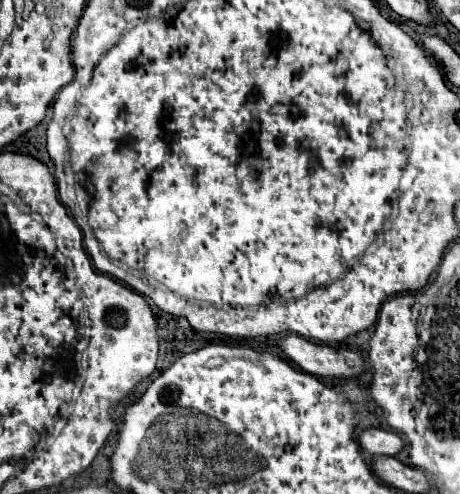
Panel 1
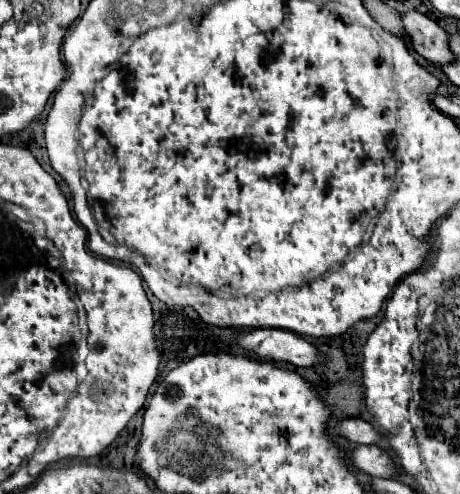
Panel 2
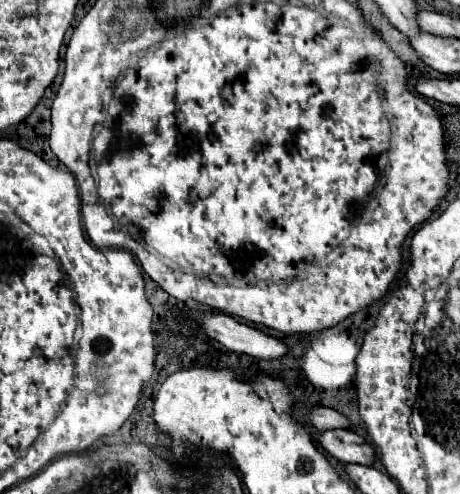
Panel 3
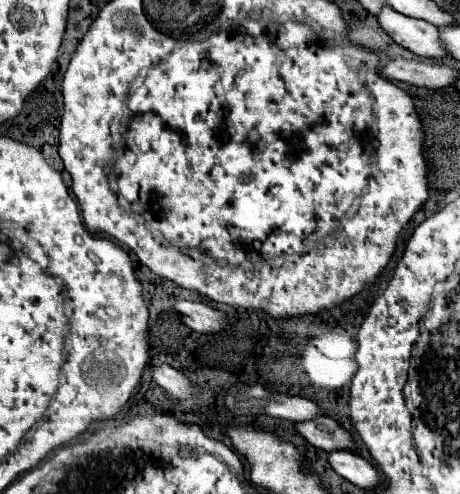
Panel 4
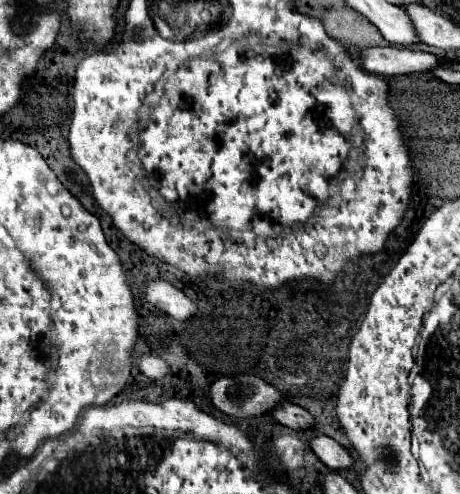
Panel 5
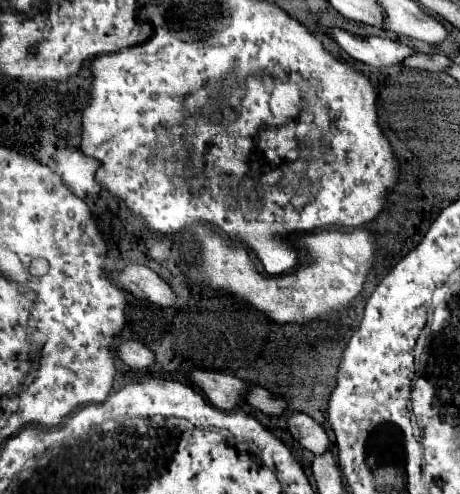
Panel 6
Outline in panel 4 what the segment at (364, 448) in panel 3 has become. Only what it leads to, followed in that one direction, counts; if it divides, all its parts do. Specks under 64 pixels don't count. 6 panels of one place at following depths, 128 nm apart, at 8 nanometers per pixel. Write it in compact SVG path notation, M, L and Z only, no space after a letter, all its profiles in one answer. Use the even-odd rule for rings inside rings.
M320 416L318 420L308 420L296 424L298 432L316 448L324 452L334 452L334 450L348 450L354 452L354 440L348 430L344 430L334 418Z

